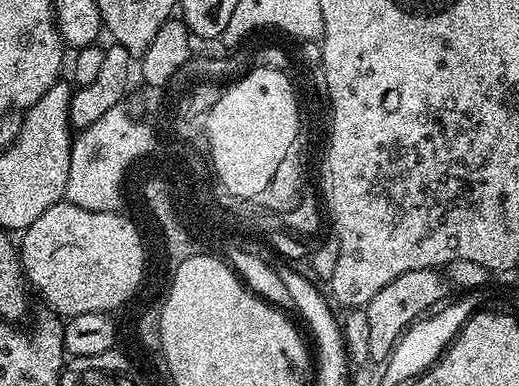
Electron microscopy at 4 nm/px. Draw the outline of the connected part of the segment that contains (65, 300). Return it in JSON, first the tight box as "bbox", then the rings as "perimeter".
{"bbox":[20,202,148,318],"perimeter":[[[63,202],[44,210],[44,214],[40,214],[40,218],[36,218],[36,222],[32,222],[32,226],[21,233],[20,259],[29,287],[33,291],[35,288],[59,317],[69,318],[89,312],[110,314],[110,311],[120,308],[118,299],[131,297],[143,287],[142,275],[148,267],[144,236],[138,224],[134,225],[122,215],[121,211],[84,210],[75,204]]]}

